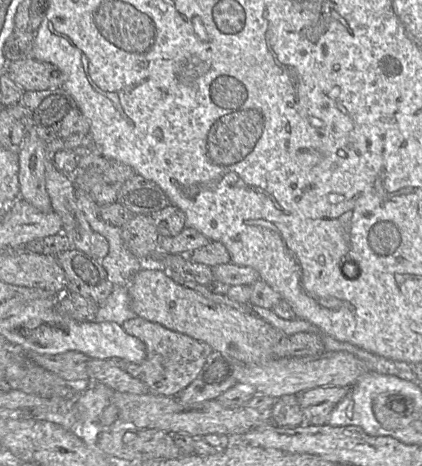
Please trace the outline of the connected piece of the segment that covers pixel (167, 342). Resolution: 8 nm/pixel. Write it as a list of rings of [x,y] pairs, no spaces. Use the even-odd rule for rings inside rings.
[[[140,317],[125,321],[122,329],[131,336],[141,340],[146,348],[146,357],[139,364],[142,381],[149,393],[174,397],[185,389],[199,374],[207,357],[213,351],[211,347],[185,334],[169,330],[158,323]]]

